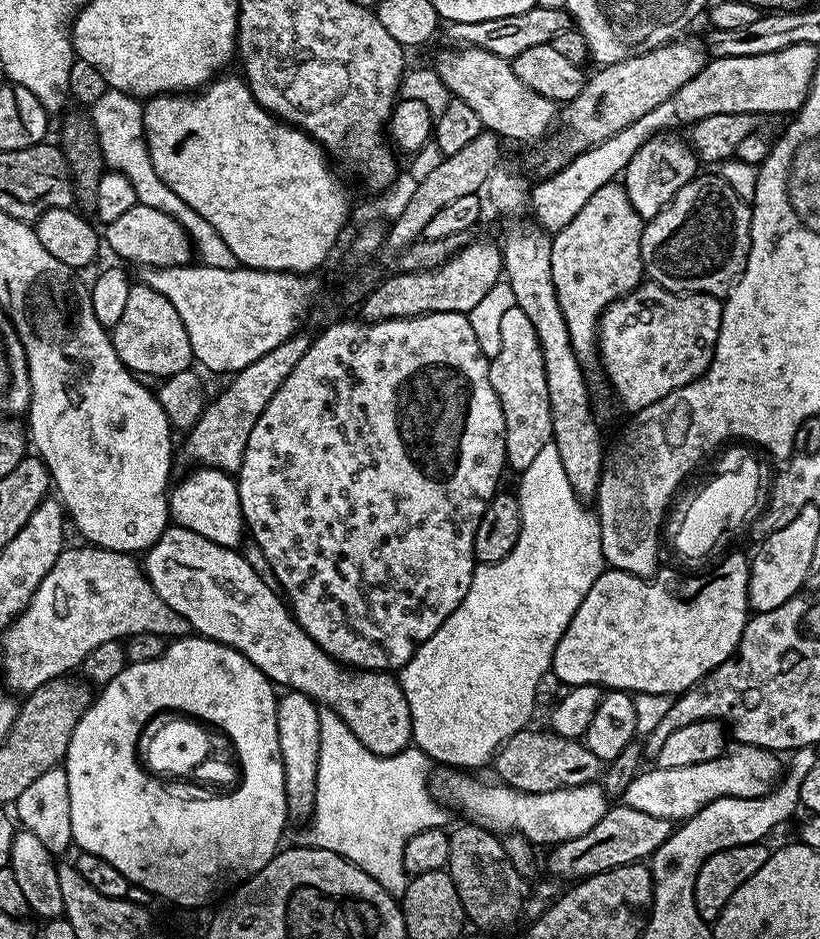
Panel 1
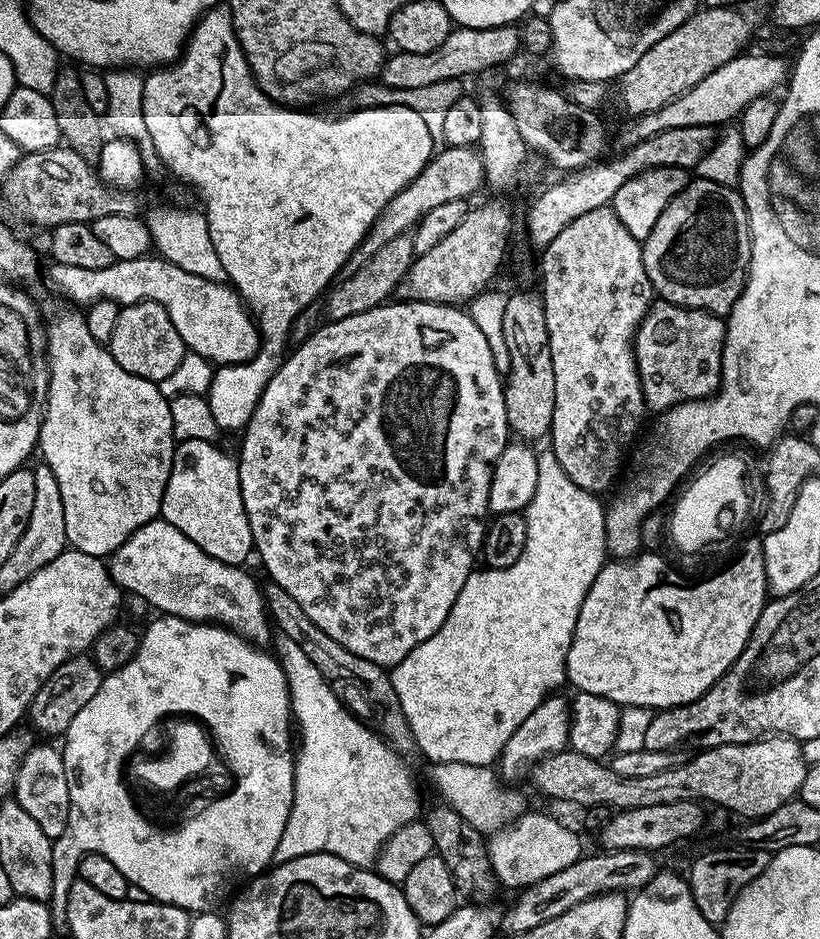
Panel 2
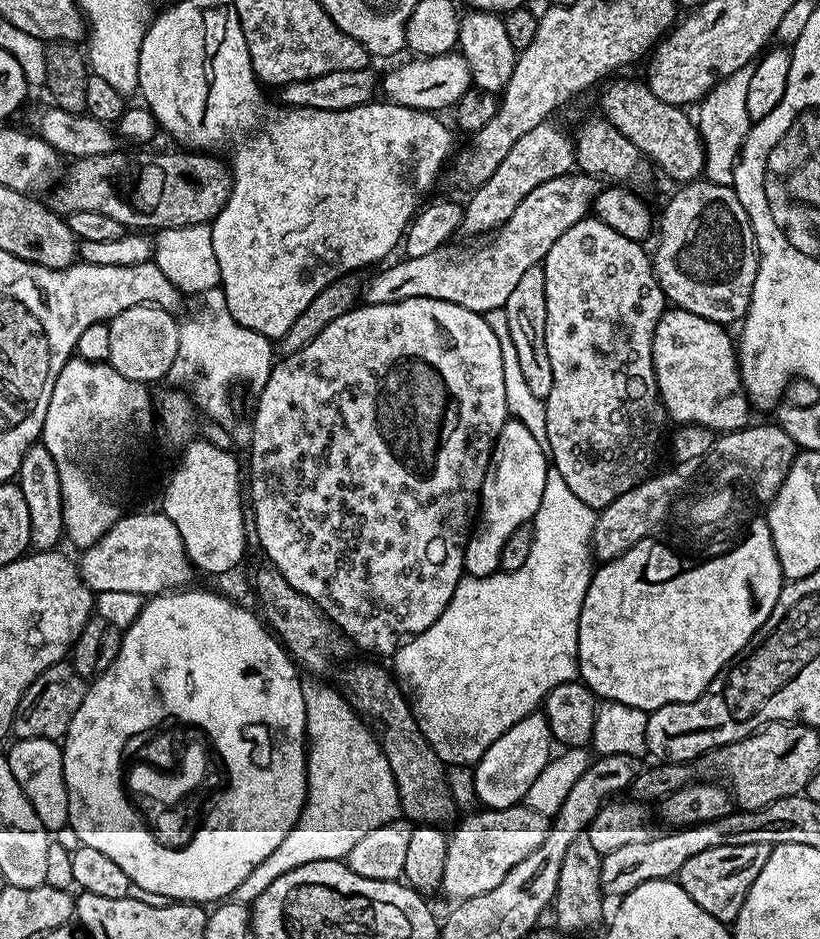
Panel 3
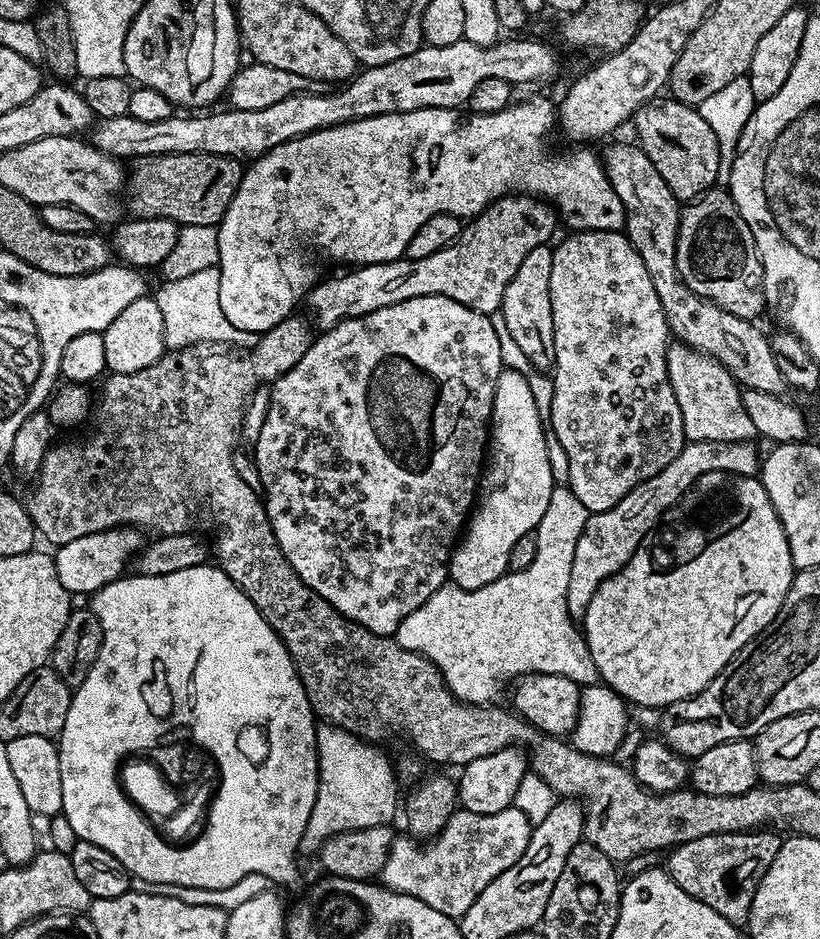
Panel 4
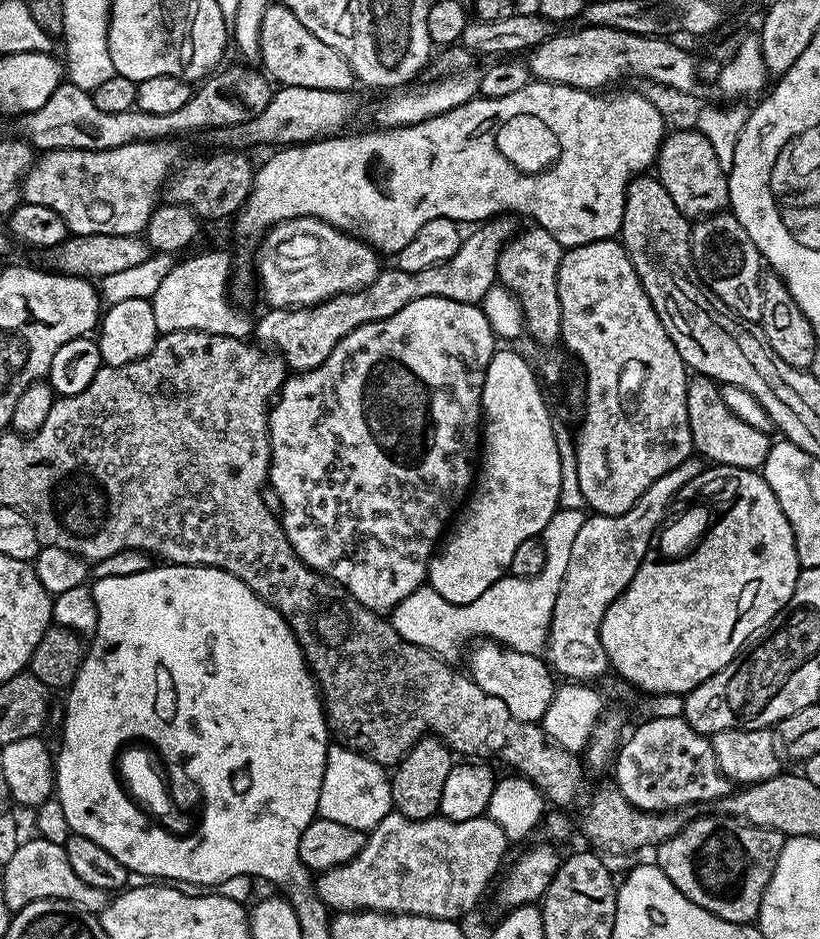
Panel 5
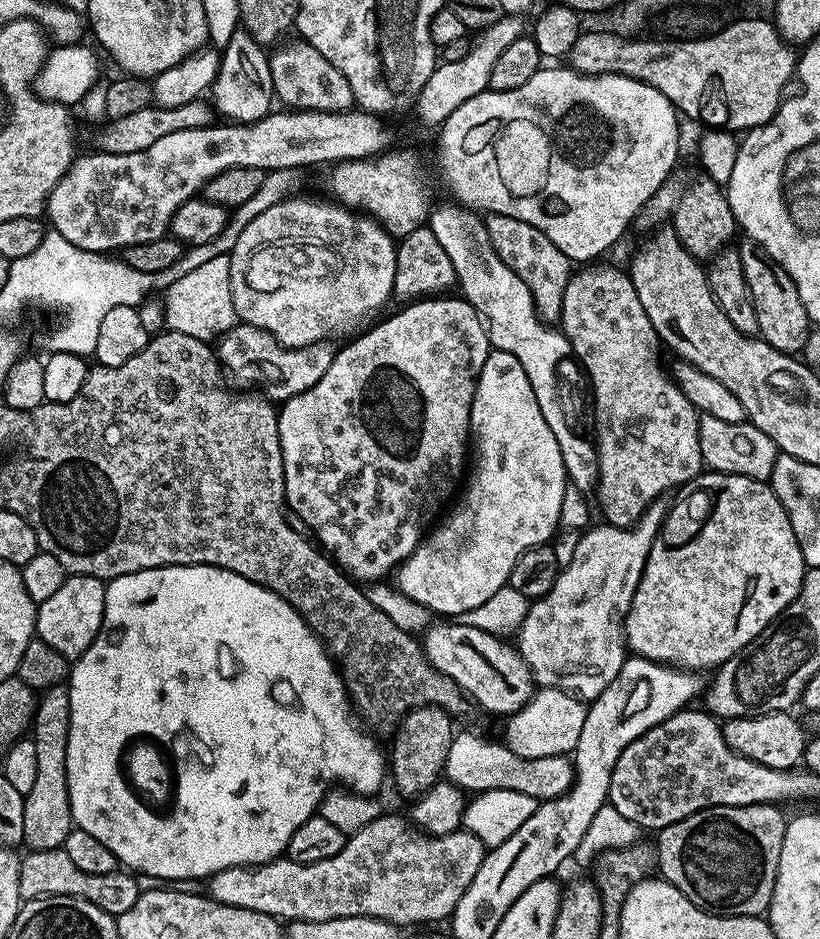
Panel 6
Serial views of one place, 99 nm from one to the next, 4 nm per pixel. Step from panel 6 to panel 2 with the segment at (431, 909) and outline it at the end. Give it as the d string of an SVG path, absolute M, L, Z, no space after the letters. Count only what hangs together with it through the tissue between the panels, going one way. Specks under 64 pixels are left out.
M528 810L489 835L486 842L492 873L504 887L523 890L574 864L584 854L579 836L554 817Z

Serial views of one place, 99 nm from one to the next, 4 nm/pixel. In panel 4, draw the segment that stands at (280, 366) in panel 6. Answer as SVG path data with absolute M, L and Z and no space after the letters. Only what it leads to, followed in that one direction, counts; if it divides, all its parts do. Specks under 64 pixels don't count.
M509 194L501 196L489 204L483 212L471 217L463 225L460 237L453 244L448 244L442 250L430 254L430 258L410 260L401 258L382 262L381 264L362 264L353 267L345 276L332 276L329 280L321 279L316 287L306 297L306 308L316 315L314 324L317 329L327 330L342 320L353 320L359 316L370 314L374 310L382 310L386 306L394 306L398 302L406 302L410 298L423 296L445 296L454 302L462 302L475 312L485 314L500 310L500 303L506 294L506 286L510 286L510 278L522 266L526 254L538 246L548 244L551 236L558 228L558 213L555 207L549 206L543 199L527 194Z

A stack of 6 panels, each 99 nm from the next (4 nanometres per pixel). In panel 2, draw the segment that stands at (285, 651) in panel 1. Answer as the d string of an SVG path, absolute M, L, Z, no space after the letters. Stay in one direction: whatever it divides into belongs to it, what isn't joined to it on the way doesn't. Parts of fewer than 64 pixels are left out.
M157 518L134 530L134 534L130 534L130 538L126 538L126 542L122 542L116 552L112 553L107 565L113 582L120 589L125 593L133 592L134 595L141 596L146 603L157 608L157 613L180 616L183 620L218 624L238 633L245 640L251 640L257 646L267 645L270 615L265 607L264 593L258 580L256 584L250 573L243 572L243 567L223 564L217 558L212 558L168 520Z

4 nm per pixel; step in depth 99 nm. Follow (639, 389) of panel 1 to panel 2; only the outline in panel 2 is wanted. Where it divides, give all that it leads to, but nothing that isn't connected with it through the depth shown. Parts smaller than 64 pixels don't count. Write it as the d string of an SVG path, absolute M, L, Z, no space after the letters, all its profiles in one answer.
M657 299L636 332L636 369L645 405L659 414L675 404L705 400L720 387L725 321L701 308L683 308Z

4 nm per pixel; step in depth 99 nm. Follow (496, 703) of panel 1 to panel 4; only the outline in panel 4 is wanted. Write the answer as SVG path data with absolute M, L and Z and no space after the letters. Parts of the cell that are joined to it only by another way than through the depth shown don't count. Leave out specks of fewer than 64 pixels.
M567 486L553 487L546 514L538 522L534 533L538 554L526 570L507 571L494 582L478 590L466 590L446 582L414 614L406 614L398 626L394 639L398 646L426 657L442 674L446 686L456 697L467 704L491 705L500 696L504 683L533 674L558 674L570 678L575 684L587 686L600 680L598 666L588 653L583 631L578 630L566 606L566 592L570 590L570 570L574 566L574 546L586 526L590 513Z

